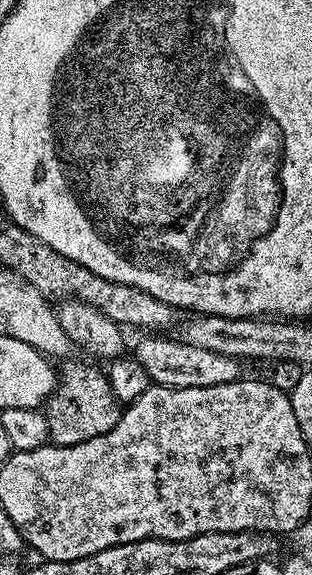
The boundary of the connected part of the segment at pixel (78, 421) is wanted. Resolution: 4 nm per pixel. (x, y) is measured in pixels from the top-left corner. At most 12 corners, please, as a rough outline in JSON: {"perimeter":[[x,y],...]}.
{"perimeter":[[65,362],[46,404],[48,438],[78,445],[114,429],[107,374]]}

